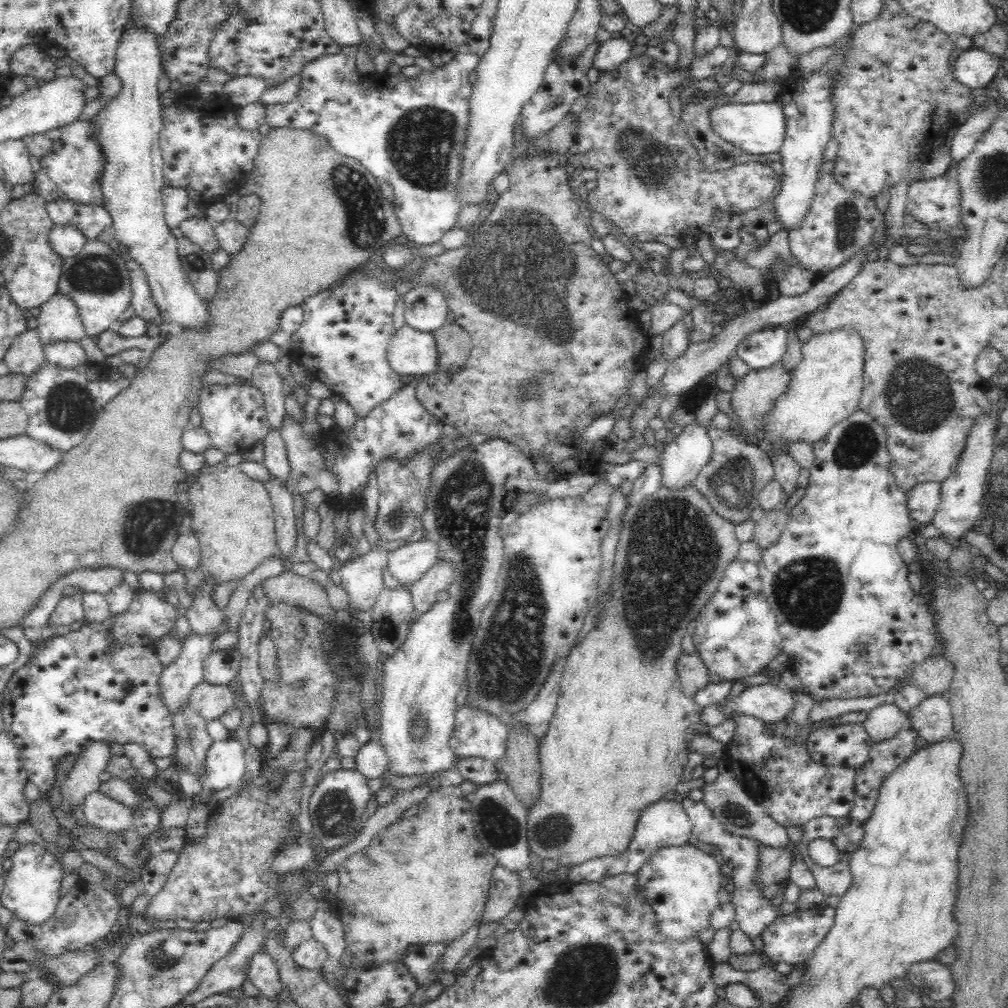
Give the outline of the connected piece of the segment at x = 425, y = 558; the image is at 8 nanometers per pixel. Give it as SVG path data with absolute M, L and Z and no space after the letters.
M422 537L391 552L388 571L409 588L439 560L439 553L432 540Z

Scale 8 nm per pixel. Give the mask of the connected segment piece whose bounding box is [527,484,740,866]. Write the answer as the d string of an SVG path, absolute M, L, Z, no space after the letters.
M693 484L686 488L672 489L662 488L648 496L648 500L633 505L625 510L624 525L619 532L617 552L614 563L614 578L612 582L612 602L608 608L608 616L604 622L594 628L582 644L572 648L570 656L565 658L564 672L562 672L561 688L550 724L542 735L539 743L539 761L541 766L539 780L539 795L535 803L527 809L527 845L529 852L537 856L539 860L556 860L558 866L576 866L592 858L604 856L620 856L626 852L630 840L634 836L638 818L644 808L662 799L662 796L683 780L684 767L688 764L688 750L686 742L689 735L686 729L691 724L700 721L702 706L698 706L690 697L681 692L680 680L677 675L675 664L679 654L683 651L680 647L682 635L691 620L696 620L704 610L704 606L716 594L724 572L734 560L736 552L740 550L740 542L737 539L736 526L721 516L718 516L704 497L695 489Z

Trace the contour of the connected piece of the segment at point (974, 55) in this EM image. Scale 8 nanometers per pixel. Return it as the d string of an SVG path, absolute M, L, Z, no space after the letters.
M971 46L954 64L954 77L971 89L988 87L998 75L1000 57Z

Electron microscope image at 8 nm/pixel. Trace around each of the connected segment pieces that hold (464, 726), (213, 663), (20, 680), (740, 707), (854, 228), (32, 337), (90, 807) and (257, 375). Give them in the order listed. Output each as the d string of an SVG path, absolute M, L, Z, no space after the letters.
M464 701L455 712L455 725L450 747L461 757L480 756L495 762L507 745L507 726L500 717L488 714Z
M234 645L228 650L211 652L203 661L203 681L209 684L227 685L239 671L242 653Z
M144 591L134 596L131 608L124 615L110 616L105 622L90 623L88 626L83 626L78 632L70 631L66 635L56 635L50 637L40 648L33 651L33 656L23 667L20 667L11 676L7 688L4 692L4 702L1 706L5 733L14 741L22 757L24 757L25 769L28 773L28 780L34 782L41 791L50 790L54 782L58 780L58 764L66 755L79 754L90 743L100 739L110 739L110 742L118 742L118 744L126 744L127 742L136 742L142 745L148 752L150 757L172 756L174 746L176 744L176 735L174 735L174 719L172 714L168 712L167 705L160 701L160 686L159 680L163 664L160 664L155 653L155 644L157 640L168 634L172 628L175 628L177 620L177 608L168 603L164 598L160 597L159 592L152 593Z
M777 684L750 686L725 706L725 718L732 714L752 715L767 723L784 721L796 706L795 692Z
M826 173L816 181L808 215L797 228L788 232L790 252L799 258L798 266L814 271L818 276L825 275L871 244L882 226L883 214L874 200L868 200L858 192L846 192L831 173Z
M26 329L14 339L13 344L4 356L10 373L31 375L45 363L45 353L38 333Z
M101 792L88 794L81 807L89 825L106 833L128 833L134 828L134 810Z
M260 362L250 378L250 384L255 386L263 395L267 419L270 426L279 430L284 409L284 380L274 368L274 364Z

